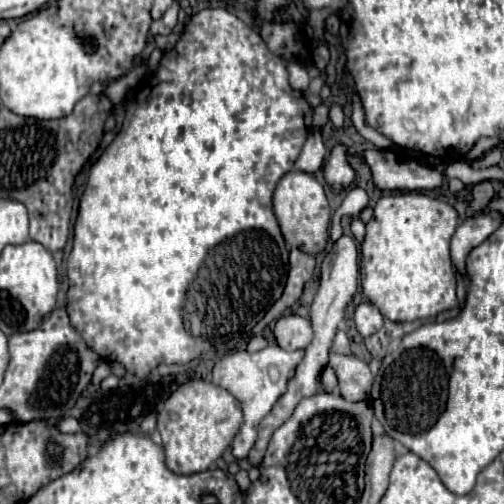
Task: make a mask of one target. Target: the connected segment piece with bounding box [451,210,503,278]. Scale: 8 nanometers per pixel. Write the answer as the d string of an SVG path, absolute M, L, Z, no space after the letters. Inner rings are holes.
M489 210L485 214L475 216L475 218L467 218L463 224L459 224L459 228L451 240L451 258L453 258L457 272L463 278L467 278L467 270L465 270L467 254L475 246L485 242L485 238L489 238L499 228L501 220L503 220L503 216L499 212Z

